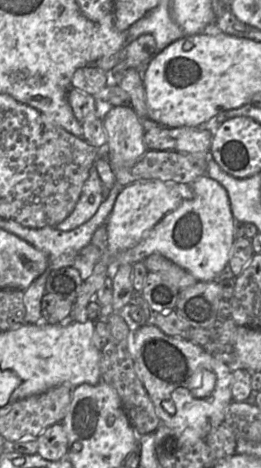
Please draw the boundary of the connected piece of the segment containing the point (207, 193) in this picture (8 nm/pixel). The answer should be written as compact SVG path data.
M208 175L197 178L191 184L193 197L183 200L181 205L173 212L165 215L150 233L136 246L122 251L116 256L113 264L116 269L120 264L134 265L144 261L152 254L160 254L183 269L191 273L198 282L215 281L217 276L229 264L234 237L234 217L231 211L230 200L227 190L216 180Z

